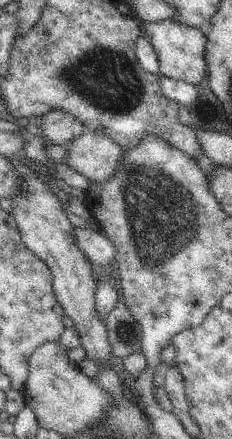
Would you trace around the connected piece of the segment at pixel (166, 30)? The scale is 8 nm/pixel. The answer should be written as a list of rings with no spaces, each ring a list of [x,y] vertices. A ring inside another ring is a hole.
[[[170,19],[156,21],[156,23],[144,23],[139,20],[142,33],[152,43],[154,51],[158,55],[160,74],[172,79],[182,80],[190,85],[199,87],[200,83],[208,76],[207,58],[204,55],[207,36],[195,27],[188,27]]]

